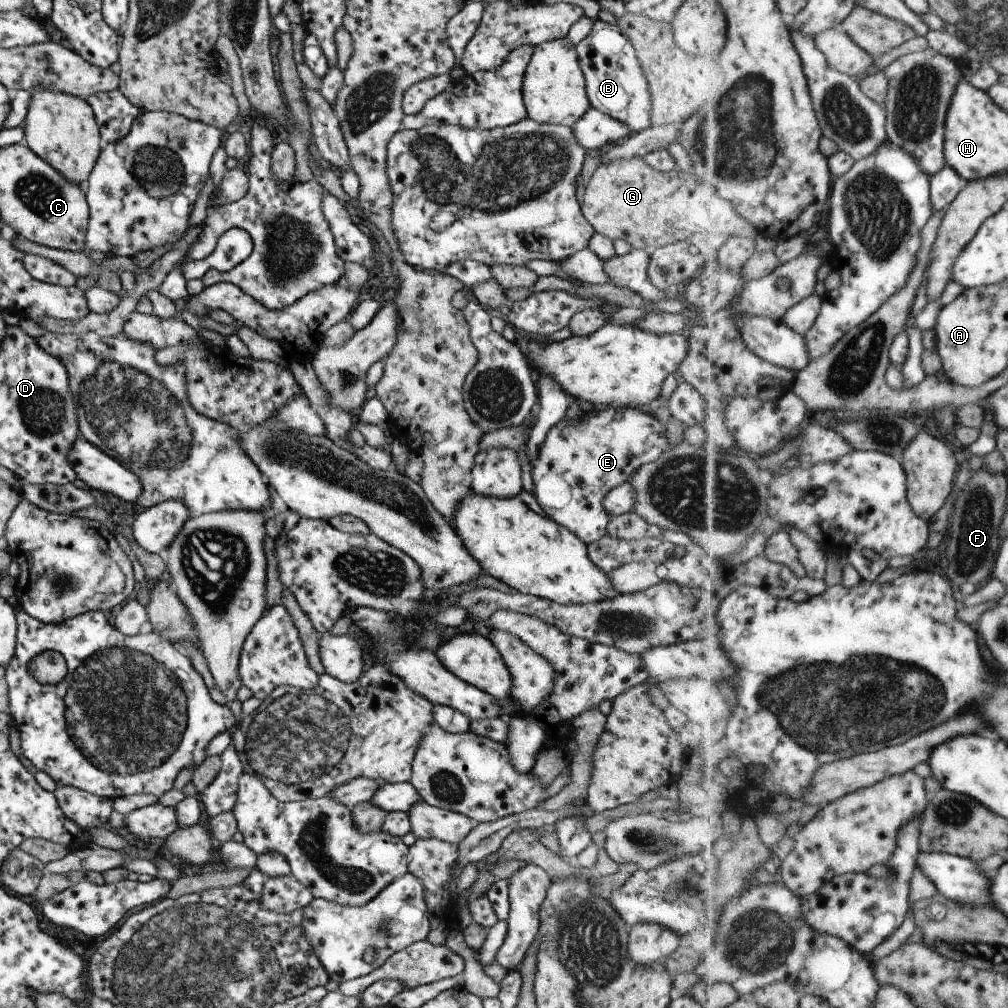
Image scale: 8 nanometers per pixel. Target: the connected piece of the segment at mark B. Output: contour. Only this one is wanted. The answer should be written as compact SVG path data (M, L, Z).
M598 18L592 21L590 30L590 33L574 46L584 76L590 108L600 110L625 124L630 128L630 132L637 133L646 129L651 126L650 94L630 40L618 31L616 24L608 24Z

